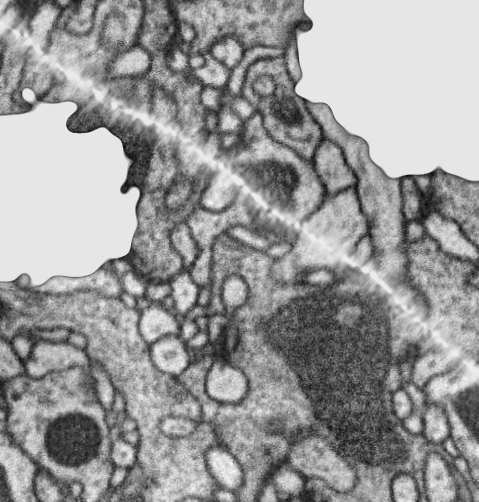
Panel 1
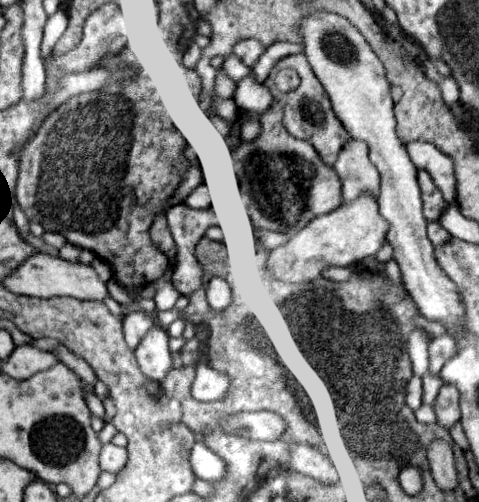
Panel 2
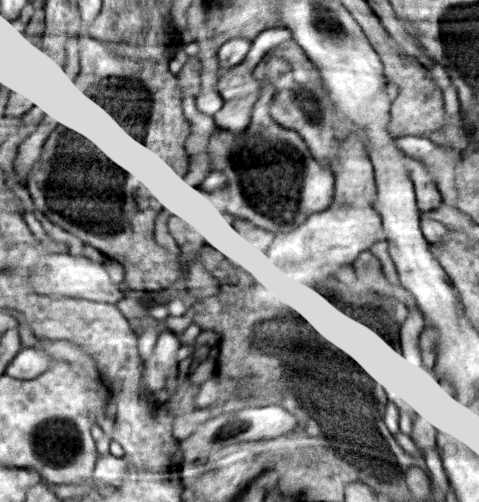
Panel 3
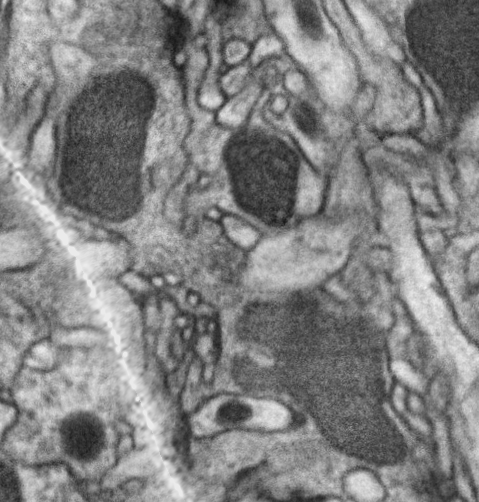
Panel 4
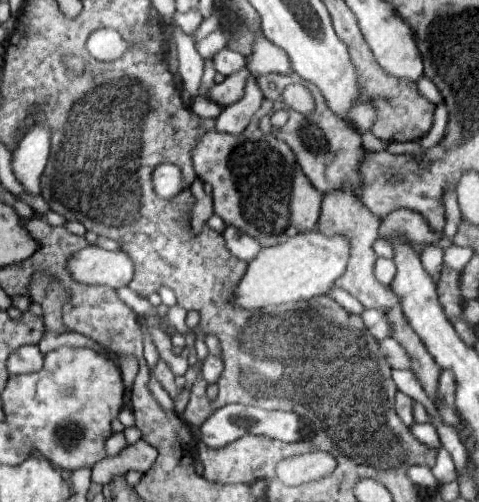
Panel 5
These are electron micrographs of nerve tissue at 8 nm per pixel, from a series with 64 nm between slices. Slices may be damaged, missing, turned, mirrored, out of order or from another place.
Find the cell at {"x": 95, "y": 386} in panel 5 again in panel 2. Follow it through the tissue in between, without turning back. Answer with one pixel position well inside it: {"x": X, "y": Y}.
{"x": 44, "y": 423}

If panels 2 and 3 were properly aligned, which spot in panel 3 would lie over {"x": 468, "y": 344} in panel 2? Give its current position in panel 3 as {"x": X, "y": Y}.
{"x": 459, "y": 338}

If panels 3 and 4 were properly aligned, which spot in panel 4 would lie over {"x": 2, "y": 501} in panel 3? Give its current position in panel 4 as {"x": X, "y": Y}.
{"x": 33, "y": 498}

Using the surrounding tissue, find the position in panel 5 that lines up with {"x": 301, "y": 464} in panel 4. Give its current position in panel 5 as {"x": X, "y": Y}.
{"x": 311, "y": 477}

